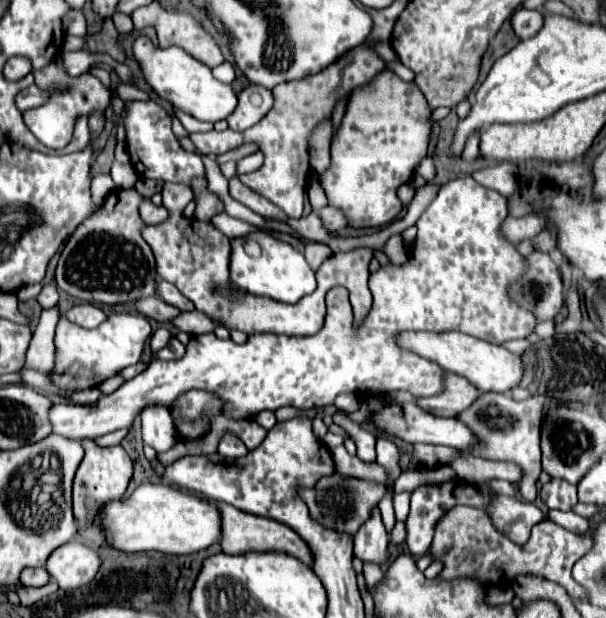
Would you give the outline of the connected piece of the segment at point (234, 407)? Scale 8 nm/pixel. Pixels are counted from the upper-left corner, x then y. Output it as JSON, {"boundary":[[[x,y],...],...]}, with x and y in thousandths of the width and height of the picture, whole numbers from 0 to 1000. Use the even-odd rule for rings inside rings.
{"boundary":[[[781,286],[741,293],[724,303],[718,322],[688,354],[688,390],[675,419],[665,429],[642,426],[612,442],[607,461],[616,492],[596,526],[586,526],[583,503],[573,490],[573,471],[566,464],[550,464],[540,474],[540,490],[546,490],[543,510],[523,542],[477,545],[457,539],[417,539],[398,558],[381,549],[358,549],[351,545],[351,539],[315,542],[315,552],[307,558],[305,578],[289,584],[252,581],[236,604],[229,604],[216,617],[206,617],[183,639],[167,642],[160,655],[130,655],[114,649],[87,652],[81,662],[81,684],[87,691],[87,701],[111,710],[140,710],[163,707],[190,694],[210,694],[236,659],[249,652],[282,659],[289,642],[312,629],[338,629],[368,642],[381,655],[381,665],[375,672],[384,678],[404,678],[411,668],[417,672],[434,662],[457,665],[460,659],[470,657],[526,662],[536,655],[550,655],[553,642],[563,636],[632,639],[645,633],[675,633],[682,642],[718,642],[731,636],[734,600],[724,597],[724,591],[718,591],[715,584],[662,565],[655,555],[658,536],[761,536],[787,549],[830,558],[843,549],[873,545],[889,526],[889,516],[840,477],[840,464],[856,455],[863,442],[870,442],[870,419],[853,406],[850,393],[830,383],[827,361],[837,348],[837,322],[817,312],[817,306],[790,299]]]}

